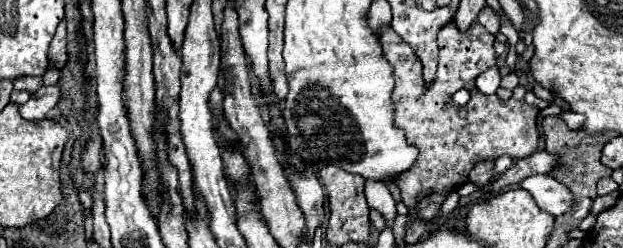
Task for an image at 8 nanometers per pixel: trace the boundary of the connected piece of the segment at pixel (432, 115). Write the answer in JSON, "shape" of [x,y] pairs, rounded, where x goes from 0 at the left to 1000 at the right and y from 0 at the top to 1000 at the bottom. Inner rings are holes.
{"shape":[[[729,85],[713,101],[709,125],[703,133],[703,190],[706,190],[703,294],[700,294],[693,343],[684,351],[684,335],[677,319],[677,254],[668,230],[668,214],[658,198],[658,181],[652,165],[645,165],[642,141],[629,109],[616,117],[616,133],[610,133],[610,173],[613,173],[616,222],[626,246],[626,262],[632,270],[636,351],[632,351],[629,399],[636,415],[636,512],[648,520],[655,577],[668,585],[674,609],[671,649],[661,665],[661,681],[655,698],[645,698],[636,730],[642,754],[642,778],[645,778],[645,810],[658,843],[671,827],[671,786],[677,786],[677,778],[687,778],[687,770],[722,778],[726,762],[732,762],[742,722],[748,730],[758,673],[770,649],[796,641],[803,625],[819,625],[822,641],[838,641],[838,633],[854,625],[864,601],[864,552],[867,552],[864,504],[860,504],[864,431],[848,423],[844,407],[828,407],[828,399],[806,407],[799,383],[777,383],[761,343],[761,319],[774,286],[780,286],[783,270],[790,270],[796,254],[793,165],[796,165],[796,149],[790,133],[783,133],[770,93],[758,101],[758,117],[751,117],[751,133],[738,133],[738,117],[732,117]],[[735,359],[754,367],[754,407],[748,423],[729,423],[726,415],[726,383]]]}

